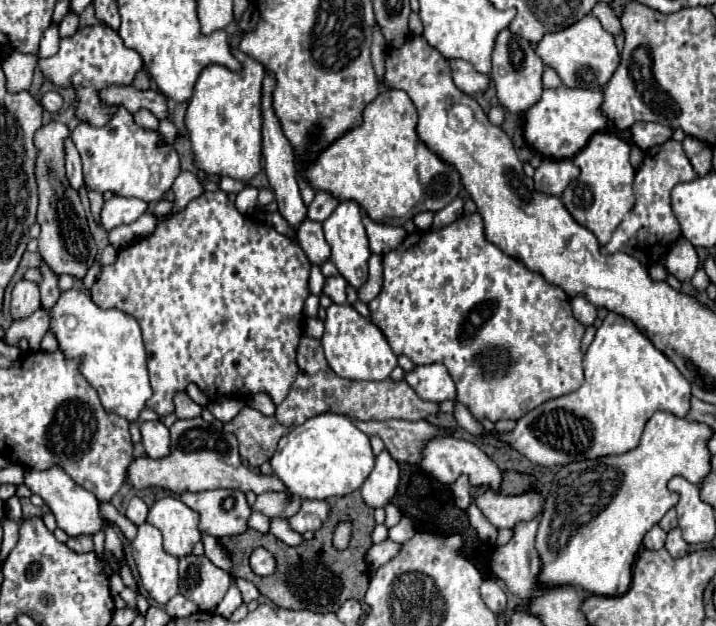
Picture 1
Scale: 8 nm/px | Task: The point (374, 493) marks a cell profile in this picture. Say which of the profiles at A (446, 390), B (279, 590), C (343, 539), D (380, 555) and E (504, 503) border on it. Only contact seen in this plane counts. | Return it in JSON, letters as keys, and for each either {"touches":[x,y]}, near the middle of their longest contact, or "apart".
{"A":"apart","B":{"touches":[364,500]},"C":"apart","D":"apart","E":"apart"}

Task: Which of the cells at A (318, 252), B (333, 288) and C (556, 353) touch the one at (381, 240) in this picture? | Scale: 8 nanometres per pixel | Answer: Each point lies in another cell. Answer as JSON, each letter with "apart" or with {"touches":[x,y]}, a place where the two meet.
{"A":"apart","B":"apart","C":{"touches":[396,246]}}

